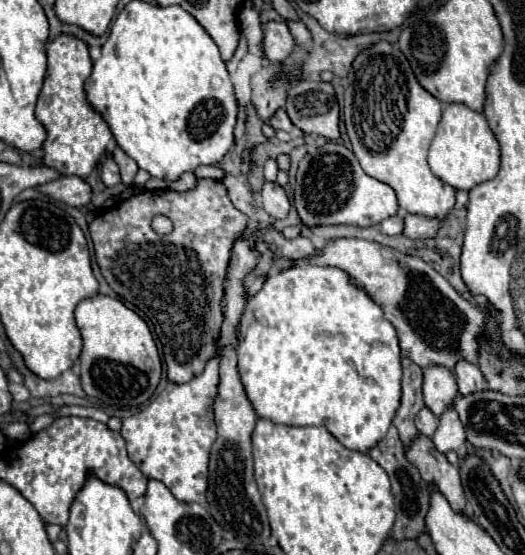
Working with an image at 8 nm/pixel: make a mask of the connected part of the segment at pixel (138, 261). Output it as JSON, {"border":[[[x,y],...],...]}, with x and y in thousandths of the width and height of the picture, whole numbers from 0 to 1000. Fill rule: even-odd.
{"border":[[[379,323],[379,333],[352,348],[322,341],[269,344],[223,366],[219,373],[192,380],[170,405],[170,423],[177,431],[181,467],[192,495],[230,539],[253,546],[291,582],[295,600],[310,622],[310,647],[326,690],[356,690],[360,683],[375,679],[387,672],[390,654],[413,636],[413,607],[425,582],[425,506],[432,495],[440,449],[448,434],[470,420],[470,398],[470,387],[444,373],[421,326]],[[299,384],[310,384],[330,398],[330,420],[299,423],[288,413],[288,395]]]}

